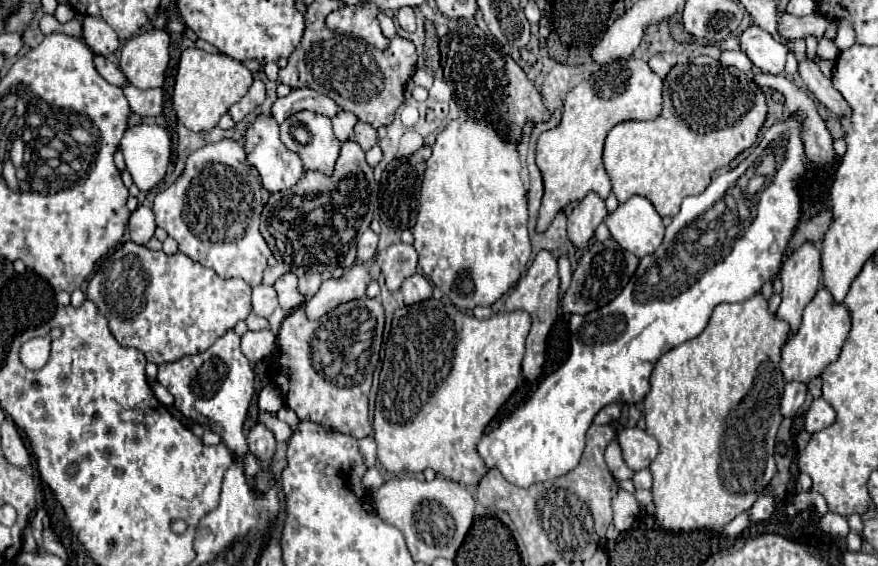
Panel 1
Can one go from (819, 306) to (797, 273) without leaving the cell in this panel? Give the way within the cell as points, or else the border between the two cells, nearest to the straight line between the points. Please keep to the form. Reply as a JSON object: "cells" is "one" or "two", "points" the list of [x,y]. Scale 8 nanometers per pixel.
{"cells":"two","points":[[790,333],[795,333],[799,329],[805,306],[813,300],[821,286]]}

